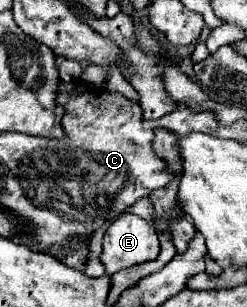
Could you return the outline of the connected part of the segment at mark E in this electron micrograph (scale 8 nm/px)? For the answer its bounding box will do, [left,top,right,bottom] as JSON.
[99,214,159,276]

